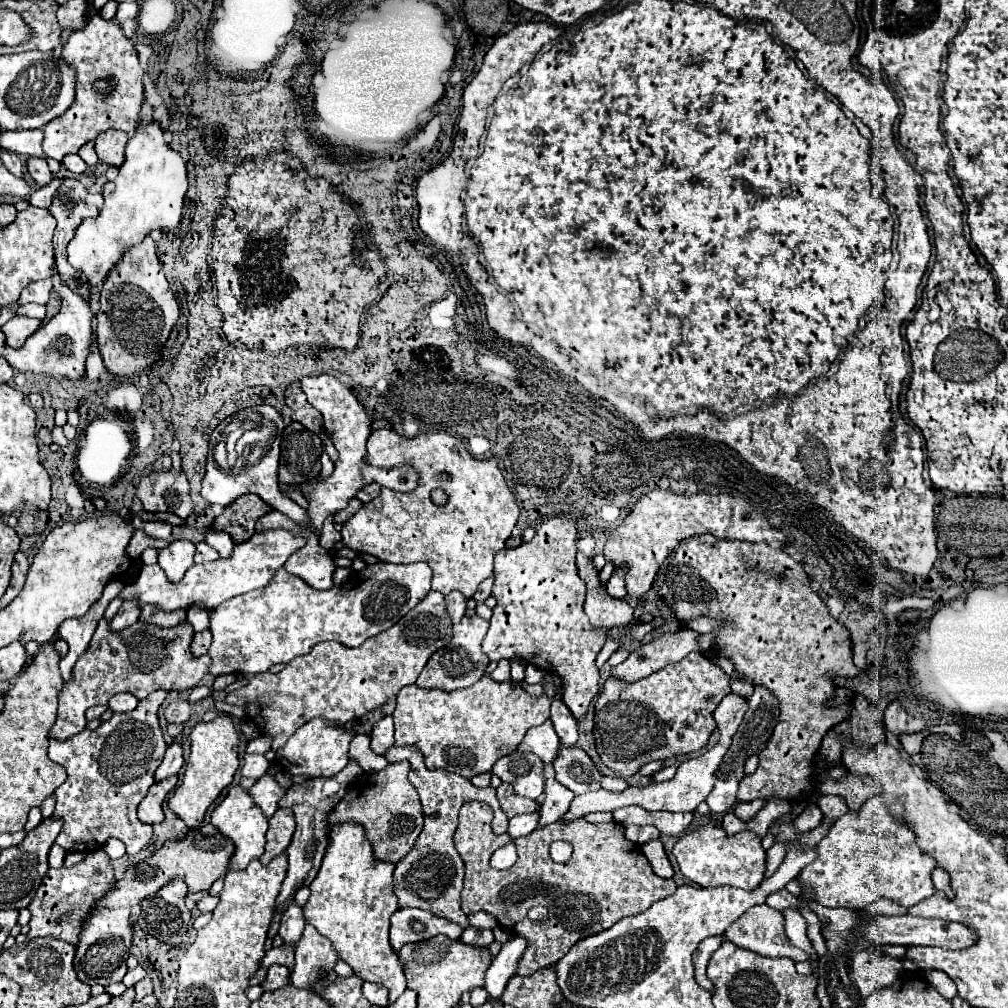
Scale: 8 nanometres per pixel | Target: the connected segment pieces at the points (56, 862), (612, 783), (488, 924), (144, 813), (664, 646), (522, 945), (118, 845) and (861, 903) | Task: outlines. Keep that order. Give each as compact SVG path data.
M52 846L52 850L50 850L50 854L48 854L48 864L50 864L50 868L60 868L62 866L62 862L64 862L64 856L66 856L66 852L60 848L60 846Z
M604 776L600 780L600 786L606 788L606 790L612 790L612 792L620 792L620 790L626 790L628 782L624 778L616 778L616 776Z
M486 912L470 914L468 920L470 920L470 924L472 924L474 928L494 928L494 926L496 926L496 920L494 920L490 914L486 914Z
M170 776L158 784L152 784L146 798L138 806L138 818L144 824L162 824L164 822L164 812L162 812L162 802L168 796L168 792L176 786L178 776Z
M684 630L676 634L662 634L650 644L640 646L630 652L630 656L610 670L610 676L620 682L636 682L648 674L660 670L670 662L682 660L686 654L698 650L698 632Z
M512 936L508 944L502 946L500 954L494 958L484 976L484 988L488 990L488 994L502 994L506 982L512 978L512 974L516 974L516 964L522 956L522 950L526 950L526 940L518 936Z
M110 838L110 840L104 844L104 850L108 852L108 856L110 856L111 859L119 859L124 856L124 846L122 846L122 842L116 840L116 838Z
M878 794L870 800L866 800L858 812L848 812L842 818L838 818L834 822L834 826L830 828L828 836L816 846L816 852L818 852L816 860L810 862L808 866L804 866L804 870L800 870L800 874L796 878L802 886L804 900L814 900L828 908L862 910L862 908L870 906L872 902L876 902L878 898L888 898L904 908L910 908L936 892L934 884L930 880L930 872L936 868L934 858L924 854L922 850L918 850L918 846L914 842L914 832L908 826L896 822L888 814L888 810L886 810L886 806L882 806L882 798Z

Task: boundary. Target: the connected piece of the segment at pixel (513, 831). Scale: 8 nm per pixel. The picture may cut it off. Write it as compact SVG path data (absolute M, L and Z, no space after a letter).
M532 812L532 814L518 814L514 818L510 818L510 824L508 824L508 834L512 838L520 838L524 836L526 832L532 832L538 824L538 812Z

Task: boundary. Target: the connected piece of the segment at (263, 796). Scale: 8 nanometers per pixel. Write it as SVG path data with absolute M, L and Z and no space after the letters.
M266 774L264 778L260 778L250 790L250 798L254 800L254 804L258 804L258 808L264 812L266 818L272 818L274 812L278 810L278 800L282 798L286 790L278 786L278 782L274 780L274 776Z

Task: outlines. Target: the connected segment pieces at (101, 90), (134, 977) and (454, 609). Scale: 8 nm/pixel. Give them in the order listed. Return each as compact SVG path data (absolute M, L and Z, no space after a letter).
M98 78L98 82L94 82L94 92L98 92L100 96L112 94L114 88L116 88L116 80L114 78Z
M136 966L134 970L128 970L128 972L126 972L126 976L124 976L122 982L124 982L126 986L134 986L134 984L140 982L142 978L146 978L146 970L140 968L140 966Z
M450 592L446 596L446 610L448 610L452 622L458 624L462 620L464 612L466 612L466 598L462 594L458 594L458 592Z

